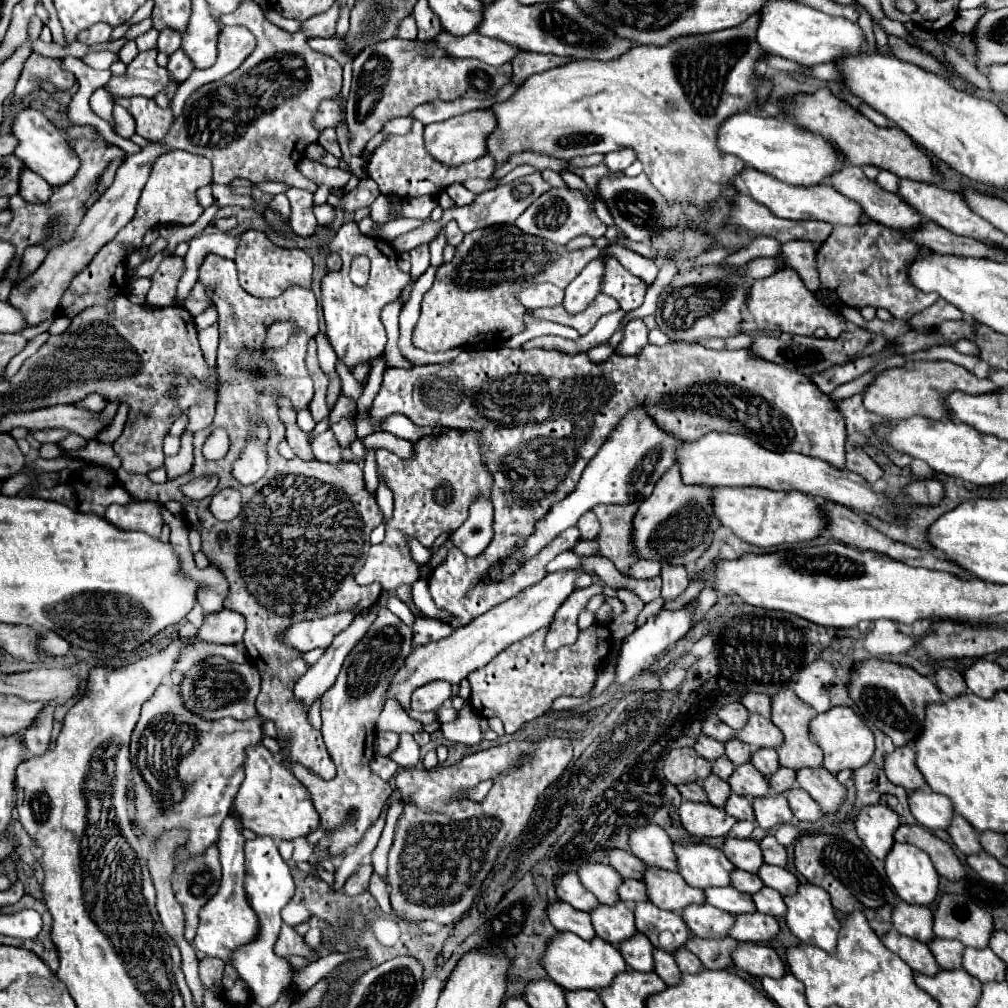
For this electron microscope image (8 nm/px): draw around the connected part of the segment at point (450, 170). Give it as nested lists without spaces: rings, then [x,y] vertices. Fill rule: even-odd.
[[[413,120],[413,126],[407,134],[397,136],[389,134],[381,146],[377,146],[369,158],[369,178],[373,178],[385,196],[397,196],[397,198],[417,198],[423,194],[437,196],[453,182],[465,182],[473,178],[489,180],[493,176],[493,158],[481,156],[475,162],[461,164],[461,166],[443,166],[437,160],[433,160],[425,148],[423,148],[423,124],[419,120]]]

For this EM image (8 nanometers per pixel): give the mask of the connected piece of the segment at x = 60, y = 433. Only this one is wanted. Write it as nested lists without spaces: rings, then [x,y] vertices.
[[[37,430],[31,432],[39,442],[59,442],[69,436],[69,430]]]

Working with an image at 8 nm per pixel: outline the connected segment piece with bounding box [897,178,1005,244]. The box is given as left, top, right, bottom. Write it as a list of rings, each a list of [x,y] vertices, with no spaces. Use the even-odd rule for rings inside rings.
[[[901,178],[897,194],[909,206],[913,206],[913,210],[917,210],[925,220],[933,220],[939,226],[943,226],[947,230],[953,230],[955,234],[969,236],[969,238],[975,238],[975,240],[983,240],[983,242],[989,242],[989,244],[1003,244],[1003,240],[1005,240],[1005,234],[1001,234],[1001,230],[995,230],[987,220],[983,220],[975,212],[971,212],[971,208],[965,204],[965,200],[957,192],[947,192],[947,190],[937,188],[933,184],[927,184],[927,182],[915,182],[915,180]]]

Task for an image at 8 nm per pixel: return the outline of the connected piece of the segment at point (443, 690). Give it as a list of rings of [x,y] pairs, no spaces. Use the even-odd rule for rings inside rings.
[[[429,682],[419,686],[411,696],[411,708],[417,712],[437,710],[443,706],[445,700],[451,698],[451,684],[449,682]]]

